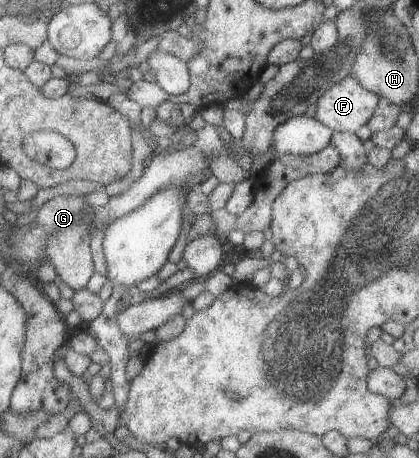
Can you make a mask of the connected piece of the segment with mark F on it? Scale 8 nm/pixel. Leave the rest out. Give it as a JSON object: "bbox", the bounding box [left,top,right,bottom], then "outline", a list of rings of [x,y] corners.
{"bbox":[314,75,379,133],"outline":[[[348,75],[315,101],[314,118],[332,131],[354,133],[372,117],[379,99],[366,91],[354,75]]]}

